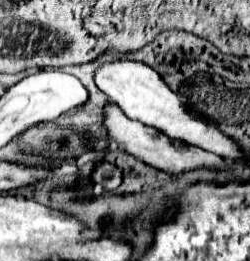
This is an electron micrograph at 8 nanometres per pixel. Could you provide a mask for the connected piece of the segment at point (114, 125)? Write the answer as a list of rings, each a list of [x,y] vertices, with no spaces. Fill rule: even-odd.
[[[115,103],[109,105],[107,119],[105,119],[105,127],[107,127],[109,139],[111,139],[113,143],[123,145],[127,153],[131,153],[133,157],[137,157],[137,159],[141,159],[143,163],[153,165],[153,167],[157,167],[157,169],[161,169],[161,171],[167,171],[167,173],[177,175],[177,173],[183,173],[183,171],[209,169],[209,167],[215,167],[215,169],[221,169],[221,171],[227,169],[227,163],[225,163],[221,157],[217,157],[217,155],[213,155],[213,153],[207,153],[207,151],[203,151],[203,149],[191,147],[191,145],[187,145],[187,143],[183,143],[183,141],[169,139],[165,133],[161,133],[161,131],[157,131],[157,129],[153,129],[153,127],[147,127],[147,125],[143,125],[143,123],[139,123],[139,121],[127,119]]]

